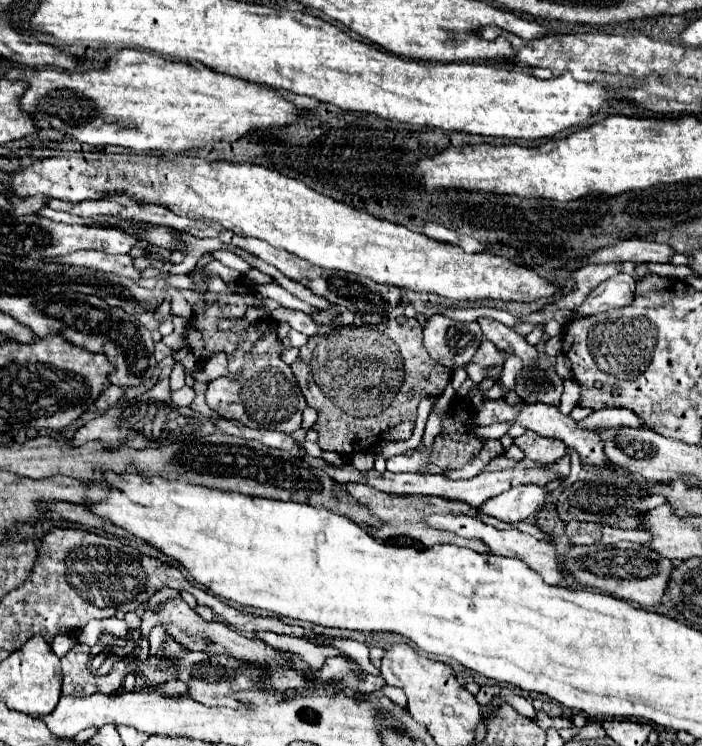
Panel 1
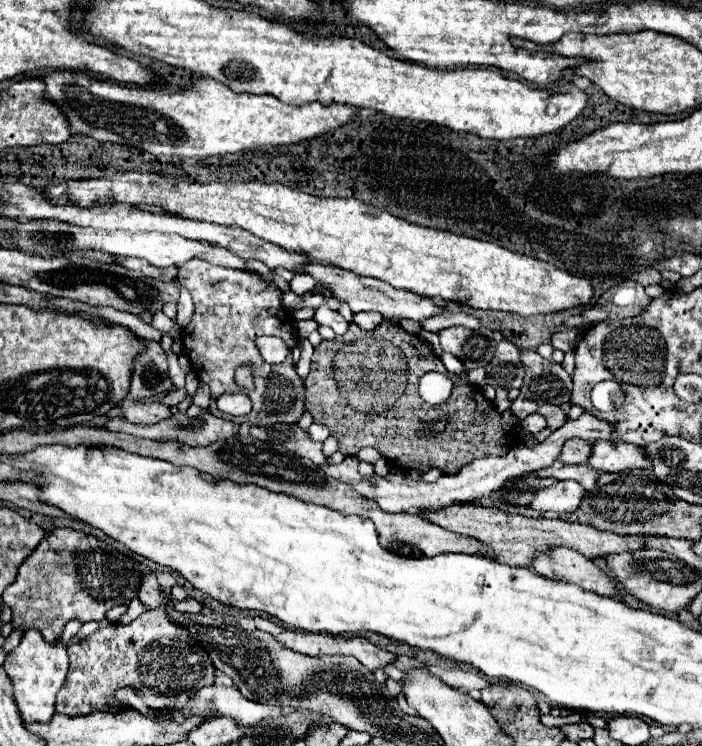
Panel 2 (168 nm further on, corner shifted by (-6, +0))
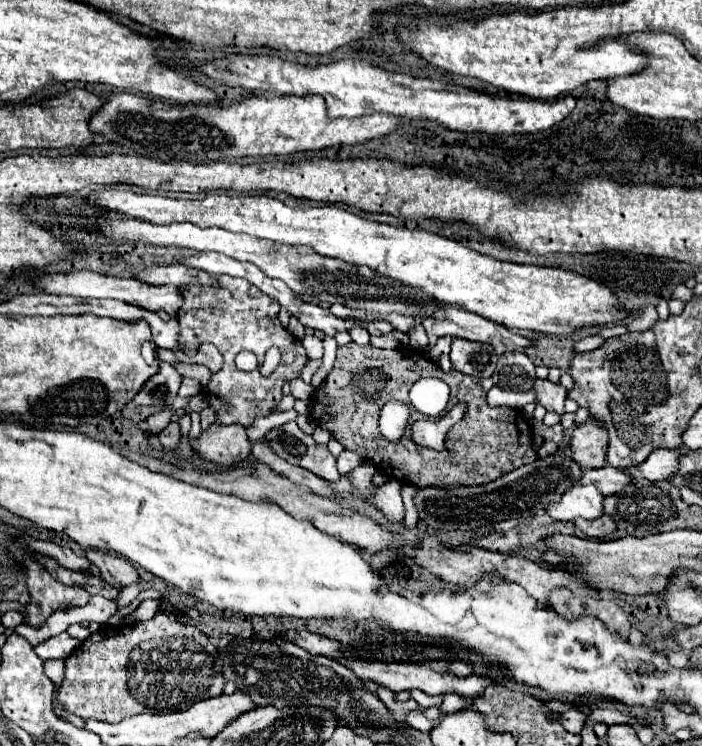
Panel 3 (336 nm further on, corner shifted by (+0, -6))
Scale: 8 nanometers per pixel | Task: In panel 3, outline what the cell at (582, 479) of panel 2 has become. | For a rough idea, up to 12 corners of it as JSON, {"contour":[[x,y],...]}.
{"contour":[[614,467],[586,469],[574,485],[594,485],[614,495],[630,477]]}

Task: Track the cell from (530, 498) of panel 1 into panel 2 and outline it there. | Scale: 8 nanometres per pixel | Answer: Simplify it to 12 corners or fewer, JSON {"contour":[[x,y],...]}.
{"contour":[[558,481],[536,491],[530,509],[574,513],[588,489]]}

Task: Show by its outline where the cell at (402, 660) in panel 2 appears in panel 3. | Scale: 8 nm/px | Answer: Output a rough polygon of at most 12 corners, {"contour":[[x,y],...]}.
{"contour":[[456,660],[445,667],[458,677],[472,672],[471,661]]}

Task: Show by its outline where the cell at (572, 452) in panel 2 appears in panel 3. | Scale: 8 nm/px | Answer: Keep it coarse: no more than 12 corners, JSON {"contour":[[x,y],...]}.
{"contour":[[598,421],[576,427],[570,451],[582,469],[604,465],[608,435]]}

